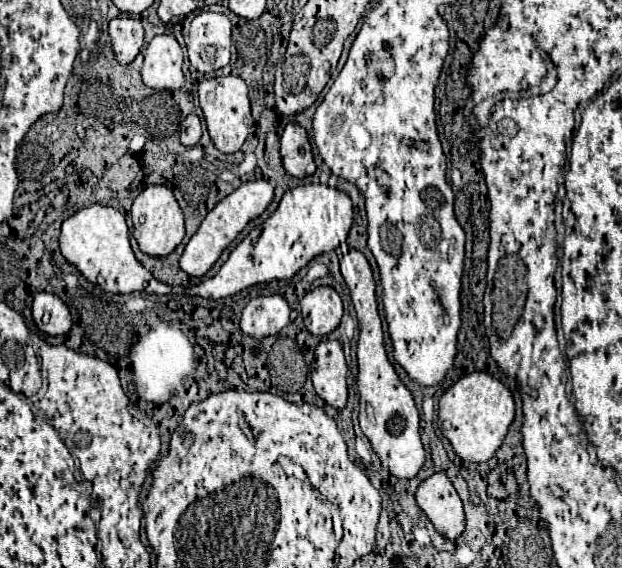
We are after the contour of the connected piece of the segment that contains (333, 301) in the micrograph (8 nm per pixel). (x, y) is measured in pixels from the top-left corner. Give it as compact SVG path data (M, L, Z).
M319 286L305 294L301 300L301 314L311 334L331 334L343 316L343 304L339 294L329 286Z

